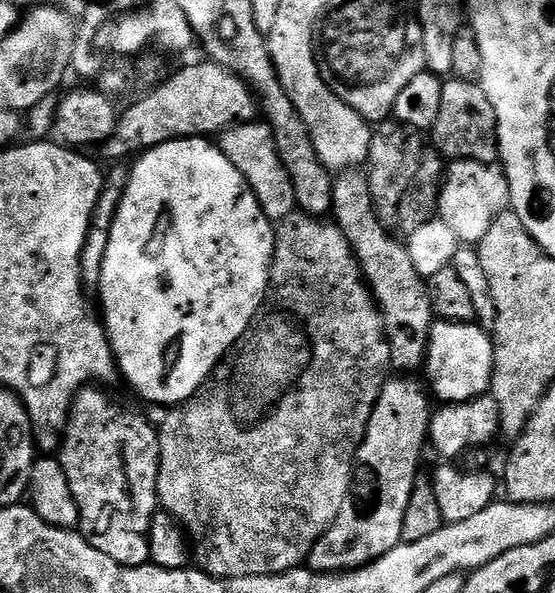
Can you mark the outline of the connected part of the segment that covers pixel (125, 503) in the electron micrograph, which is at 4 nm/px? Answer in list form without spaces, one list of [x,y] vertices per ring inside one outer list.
[[[85,388],[76,393],[76,399],[72,401],[72,409],[68,415],[68,427],[64,429],[64,441],[60,443],[58,457],[62,468],[66,472],[66,480],[70,480],[70,492],[74,492],[74,500],[80,506],[80,524],[79,533],[94,548],[98,548],[98,552],[102,552],[106,556],[110,556],[110,560],[114,560],[123,566],[146,566],[149,565],[152,556],[152,520],[158,513],[158,499],[156,497],[156,489],[158,488],[158,472],[160,471],[160,435],[155,425],[151,426],[142,415],[136,410],[131,410],[128,406],[123,406],[120,402],[115,402],[104,388]]]

